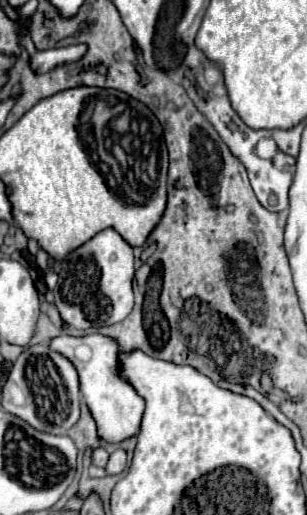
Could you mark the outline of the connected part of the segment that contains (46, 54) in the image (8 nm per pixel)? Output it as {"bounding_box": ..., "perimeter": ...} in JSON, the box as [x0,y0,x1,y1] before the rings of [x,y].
{"bounding_box":[23,28,67,74],"perimeter":[[[23,28],[23,48],[29,52],[29,64],[31,64],[31,70],[35,74],[45,74],[53,68],[53,64],[61,64],[61,62],[67,62],[67,50],[65,48],[59,48],[59,50],[39,50],[35,48],[33,40],[27,36],[27,30]]]}

